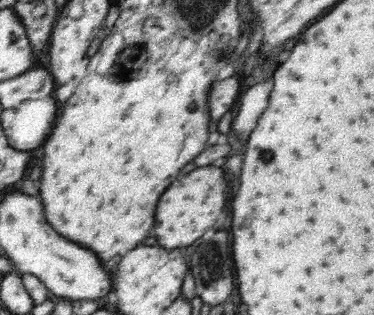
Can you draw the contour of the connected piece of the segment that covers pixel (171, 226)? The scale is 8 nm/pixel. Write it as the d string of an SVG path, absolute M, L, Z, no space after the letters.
M208 165L190 171L180 181L174 181L166 193L162 195L156 209L156 225L154 233L162 247L188 247L196 239L200 239L222 215L226 205L226 177L224 169Z

